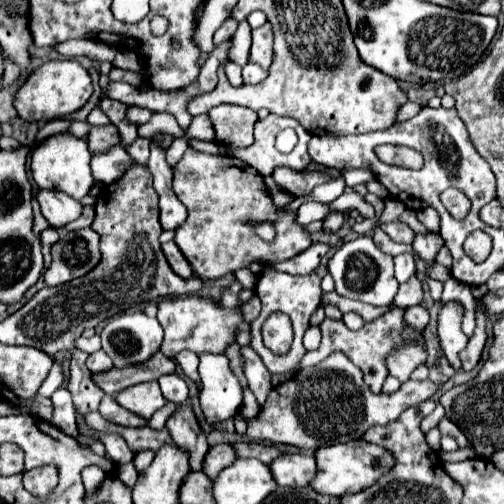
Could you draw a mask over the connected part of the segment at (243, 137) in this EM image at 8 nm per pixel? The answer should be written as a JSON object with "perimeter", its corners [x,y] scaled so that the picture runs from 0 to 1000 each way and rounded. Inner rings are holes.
{"perimeter":[[[438,206],[415,224],[429,282],[440,290],[488,294],[504,282],[504,246],[512,226],[496,214],[460,206]]]}

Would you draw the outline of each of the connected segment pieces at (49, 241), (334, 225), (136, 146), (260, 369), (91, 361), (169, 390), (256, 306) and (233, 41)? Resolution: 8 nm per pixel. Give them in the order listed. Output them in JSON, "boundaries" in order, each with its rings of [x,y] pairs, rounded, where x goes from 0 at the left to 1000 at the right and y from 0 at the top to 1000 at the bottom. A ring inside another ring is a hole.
{"boundaries":[[[[91,452],[91,456],[79,464],[79,476],[83,476],[87,512],[91,512],[91,524],[95,524],[95,520],[99,520],[99,488],[115,476],[115,456],[111,456],[111,452]]],[[[675,417],[651,425],[651,429],[639,437],[639,440],[643,440],[643,444],[639,444],[639,460],[643,460],[643,464],[667,464],[667,460],[679,452],[683,437],[687,437],[687,433],[683,433],[683,421],[675,421]]],[[[276,272],[260,286],[250,300],[270,317],[274,323],[284,327],[294,327],[298,296],[298,278],[290,274]]],[[[480,687],[476,690],[476,706],[480,706],[480,730],[484,730],[484,742],[488,742],[492,766],[508,782],[512,802],[520,806],[528,786],[532,786],[532,778],[536,778],[536,770],[540,770],[536,742],[532,742],[528,726],[520,722],[516,706],[496,687]]],[[[194,694],[194,698],[179,702],[175,714],[171,714],[171,722],[175,722],[179,738],[206,738],[206,734],[222,730],[222,714],[210,706],[206,694]]],[[[333,742],[333,746],[321,746],[313,754],[317,770],[321,770],[321,782],[333,798],[369,798],[373,794],[373,766],[369,758],[353,746],[353,742]]],[[[504,585],[490,601],[478,605],[482,631],[494,643],[500,641],[516,623],[518,597],[510,585]]],[[[488,44],[472,48],[472,60],[456,75],[456,99],[452,115],[476,131],[492,123],[492,99],[496,99],[496,52]]]]}

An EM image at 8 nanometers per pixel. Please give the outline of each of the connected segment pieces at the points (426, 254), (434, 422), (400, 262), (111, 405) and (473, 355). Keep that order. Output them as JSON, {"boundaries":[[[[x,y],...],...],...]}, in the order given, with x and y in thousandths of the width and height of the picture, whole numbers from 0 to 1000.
{"boundaries":[[[[845,460],[845,464],[821,464],[821,496],[849,520],[861,520],[861,508],[865,500],[873,496],[873,488],[881,484],[881,476],[873,472],[873,464],[857,464],[857,460]]],[[[865,802],[865,813],[833,837],[833,853],[837,853],[837,857],[849,857],[853,849],[869,845],[869,837],[873,837],[873,829],[877,829],[877,825],[881,825],[881,810],[877,810],[873,802]]],[[[790,504],[790,508],[782,512],[782,524],[786,524],[786,556],[790,556],[794,563],[802,563],[802,560],[813,552],[813,544],[825,540],[817,504]]],[[[206,786],[206,794],[198,798],[198,810],[194,817],[202,821],[206,833],[218,833],[226,841],[238,841],[238,845],[258,845],[258,849],[274,849],[274,845],[286,845],[290,833],[254,817],[250,810],[242,810],[226,790],[218,786]]],[[[948,611],[944,615],[944,655],[940,655],[940,667],[933,671],[929,687],[909,702],[921,738],[933,738],[948,722],[960,683],[964,683],[964,623]]]]}

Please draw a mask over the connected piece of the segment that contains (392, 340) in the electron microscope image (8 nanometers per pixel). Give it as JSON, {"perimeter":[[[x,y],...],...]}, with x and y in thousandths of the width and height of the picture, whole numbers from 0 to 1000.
{"perimeter":[[[782,611],[782,615],[770,615],[766,623],[758,623],[754,631],[746,631],[742,639],[726,639],[714,655],[694,655],[687,651],[683,639],[667,639],[667,635],[643,635],[635,643],[635,655],[639,655],[639,683],[627,698],[611,698],[599,718],[595,718],[595,730],[607,730],[607,726],[623,726],[631,718],[639,718],[643,710],[651,710],[659,702],[659,694],[675,694],[683,698],[718,738],[722,738],[722,758],[734,766],[738,778],[754,778],[758,774],[758,762],[770,746],[770,734],[766,734],[766,722],[762,722],[762,710],[770,706],[770,698],[794,683],[794,663],[802,659],[802,615],[798,611]]]}

